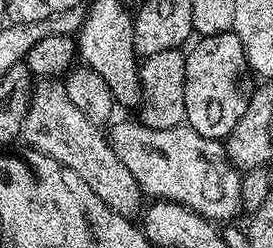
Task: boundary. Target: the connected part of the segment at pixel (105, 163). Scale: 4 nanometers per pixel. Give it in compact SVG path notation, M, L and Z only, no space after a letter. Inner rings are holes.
M45 78L34 87L21 130L23 140L29 143L28 147L32 151L42 152L44 156L55 158L55 162L75 170L75 174L79 174L79 178L83 178L83 182L91 186L91 190L95 190L95 194L99 194L99 198L103 198L103 202L111 206L115 214L130 218L142 215L143 193L139 182L135 182L131 170L119 162L117 149L110 141L109 144L105 141L101 133L104 131L92 124L77 109L75 102L67 98L67 90L60 79Z

